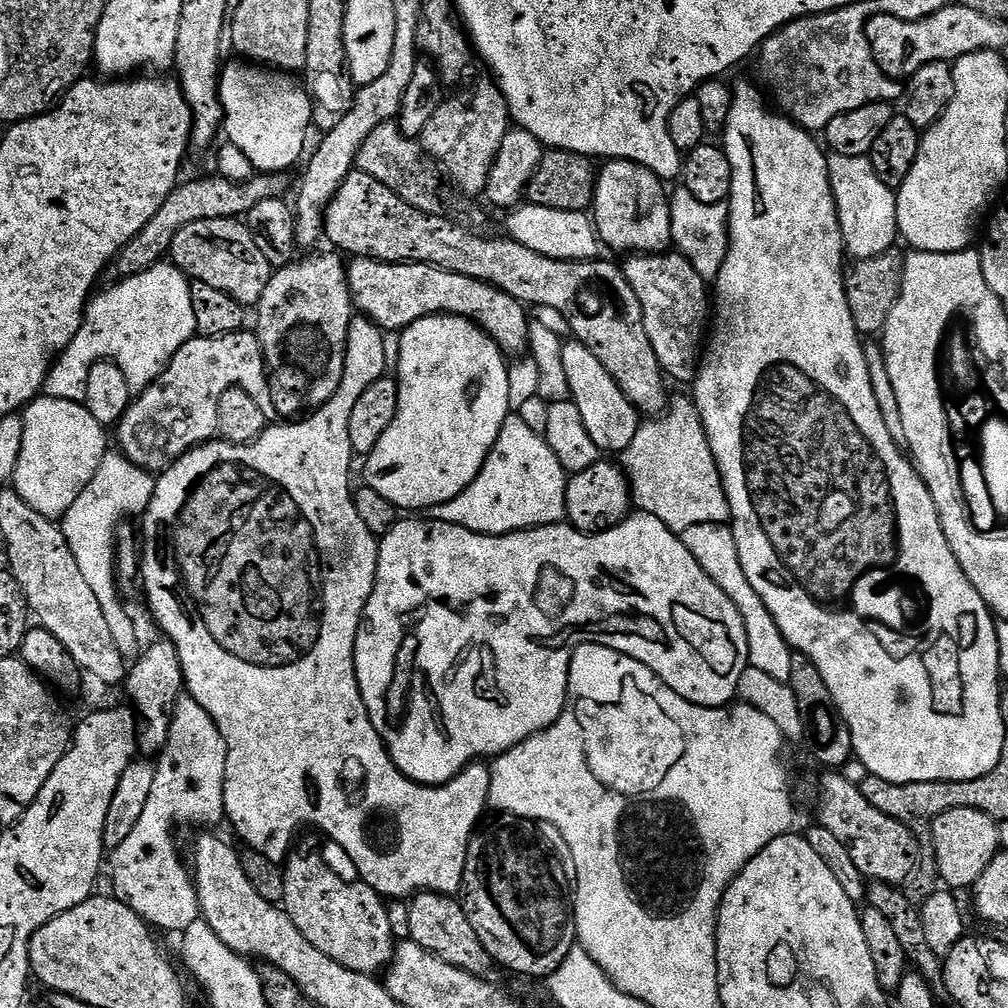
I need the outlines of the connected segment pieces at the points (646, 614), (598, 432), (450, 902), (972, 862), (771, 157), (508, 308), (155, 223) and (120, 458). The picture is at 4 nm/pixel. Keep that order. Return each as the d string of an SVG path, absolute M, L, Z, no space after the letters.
M641 511L630 514L621 524L610 530L591 534L580 532L567 522L529 526L522 532L511 532L505 536L487 536L441 520L397 519L395 526L380 540L376 581L364 607L364 616L356 635L354 666L358 686L370 714L370 722L374 722L374 730L378 730L383 738L398 770L416 784L439 786L449 784L469 764L509 752L514 746L526 742L526 738L558 722L568 701L568 675L572 655L583 644L597 644L626 653L630 658L642 662L642 666L654 670L654 674L658 674L660 680L666 682L670 690L674 690L674 694L682 694L686 702L694 702L707 708L731 705L737 699L736 687L739 686L744 671L749 671L750 668L746 626L734 602L730 602L730 598L726 598L726 594L718 590L710 574L706 574L706 570L702 570L702 566L694 562L694 554L686 550L677 533L671 532L650 513Z
M572 338L563 345L562 361L569 383L570 400L578 406L578 414L582 414L582 426L586 426L586 434L590 434L594 446L601 453L623 454L630 442L634 442L634 434L640 429L641 413L628 401L626 394L622 394L618 382L610 378L606 366L602 366L602 362L598 362L598 358L594 358L594 354L590 354L590 350L579 340Z
M417 892L411 897L408 908L407 935L418 946L432 952L442 962L450 966L458 966L475 976L487 977L488 971L494 968L492 956L478 942L478 934L474 934L474 926L470 926L470 918L466 918L463 903L452 896L443 896L441 892Z
M959 808L946 810L946 814L938 814L930 829L932 835L930 852L938 862L941 881L949 889L968 890L975 886L982 870L986 870L986 866L990 866L997 852L1001 851L1000 828L998 821L993 816L982 814L982 810Z
M740 84L732 88L730 118L722 133L722 139L724 139L722 149L726 158L729 159L732 171L732 191L726 201L728 206L728 253L726 254L726 262L722 262L722 270L714 281L714 319L710 324L710 335L707 337L706 347L703 349L702 359L699 361L694 381L694 389L696 388L694 403L702 426L708 435L710 450L714 454L720 477L724 483L724 493L728 499L730 527L734 534L734 542L738 546L738 559L742 562L742 570L746 570L746 578L750 578L750 586L754 586L758 598L762 598L762 602L766 602L766 610L770 610L770 614L774 614L774 622L778 622L778 630L782 630L782 638L786 638L786 642L792 647L793 652L802 653L806 658L810 658L810 662L814 662L814 666L818 666L818 674L822 674L822 682L826 682L842 718L850 726L852 751L855 759L857 761L860 759L864 763L865 769L863 771L865 773L878 778L886 778L886 782L894 782L895 784L982 778L986 774L990 774L990 770L994 770L994 766L998 766L998 758L1002 758L1002 742L1006 738L1006 725L1002 722L1002 714L1000 713L1002 681L998 666L997 621L994 619L992 611L986 606L982 594L978 594L978 590L974 590L970 578L966 578L958 558L954 558L954 550L950 550L950 542L942 530L938 506L934 506L934 498L930 494L926 482L917 472L916 465L906 455L905 449L898 443L897 437L892 436L890 430L886 430L886 422L882 419L882 410L878 410L878 398L874 398L874 386L870 386L870 366L866 366L865 341L862 339L862 333L856 329L854 314L850 314L850 302L846 294L846 264L844 268L846 253L842 238L842 226L838 222L834 190L830 182L829 153L822 147L821 141L813 133L806 131L801 124L788 119L787 115L781 114L779 111L776 111L777 113L771 112L767 102L764 101L765 93L759 87L757 88L752 84Z
M356 258L351 263L347 265L348 289L352 295L355 311L359 315L373 320L385 333L399 334L414 322L427 316L441 314L461 316L474 321L504 351L505 357L516 358L529 351L529 309L525 305L519 304L514 298L510 298L510 294L495 288L493 284L487 284L474 278L466 278L466 274L454 274L450 270L435 268L432 264L383 264L380 260L367 258Z
M219 174L211 175L204 176L201 180L185 179L177 183L166 202L158 206L158 214L154 214L154 218L150 218L150 222L146 222L146 226L142 226L142 230L138 230L138 234L134 234L130 242L126 242L124 249L116 253L114 272L116 268L117 277L142 274L147 268L161 263L162 258L171 253L174 234L194 222L244 218L250 210L254 210L254 206L258 206L258 202L278 200L285 195L285 177L280 174L256 174L251 180L243 180L241 184Z
M119 450L105 452L98 470L94 470L94 478L78 494L78 498L70 505L70 510L59 521L62 534L66 538L66 546L74 553L81 573L86 577L90 590L98 597L102 606L102 614L106 614L106 623L110 634L125 658L135 658L142 651L140 636L136 633L136 624L130 613L124 609L120 601L118 581L118 535L116 531L127 516L143 517L150 506L150 498L154 498L156 476L144 468L130 462Z

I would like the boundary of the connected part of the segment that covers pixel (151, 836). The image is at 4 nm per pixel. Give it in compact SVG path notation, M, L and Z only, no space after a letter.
M185 695L176 701L174 718L170 722L170 738L164 751L159 753L155 761L156 773L154 786L150 790L150 798L130 838L122 841L122 846L111 849L112 888L111 895L121 900L130 910L137 912L153 929L164 932L182 934L194 922L201 919L200 903L196 893L196 884L187 863L180 861L180 852L176 849L176 836L172 831L176 824L216 824L225 819L224 815L224 783L226 782L226 742L210 714L194 702L194 698Z

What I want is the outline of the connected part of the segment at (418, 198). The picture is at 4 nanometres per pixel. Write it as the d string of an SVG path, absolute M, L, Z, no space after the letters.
M388 120L378 126L378 130L372 131L370 138L362 142L362 148L356 155L356 168L370 174L370 178L378 178L382 186L394 190L402 202L418 210L432 214L439 209L436 207L440 204L441 173L437 165L430 162L419 139L405 134L396 120Z

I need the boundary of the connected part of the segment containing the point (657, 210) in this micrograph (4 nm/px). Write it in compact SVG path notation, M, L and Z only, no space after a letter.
M608 160L605 168L599 169L596 178L596 199L594 201L594 223L596 234L605 249L613 248L623 254L647 254L666 252L673 247L672 223L670 222L670 192L665 181L658 179L650 170L629 160Z

